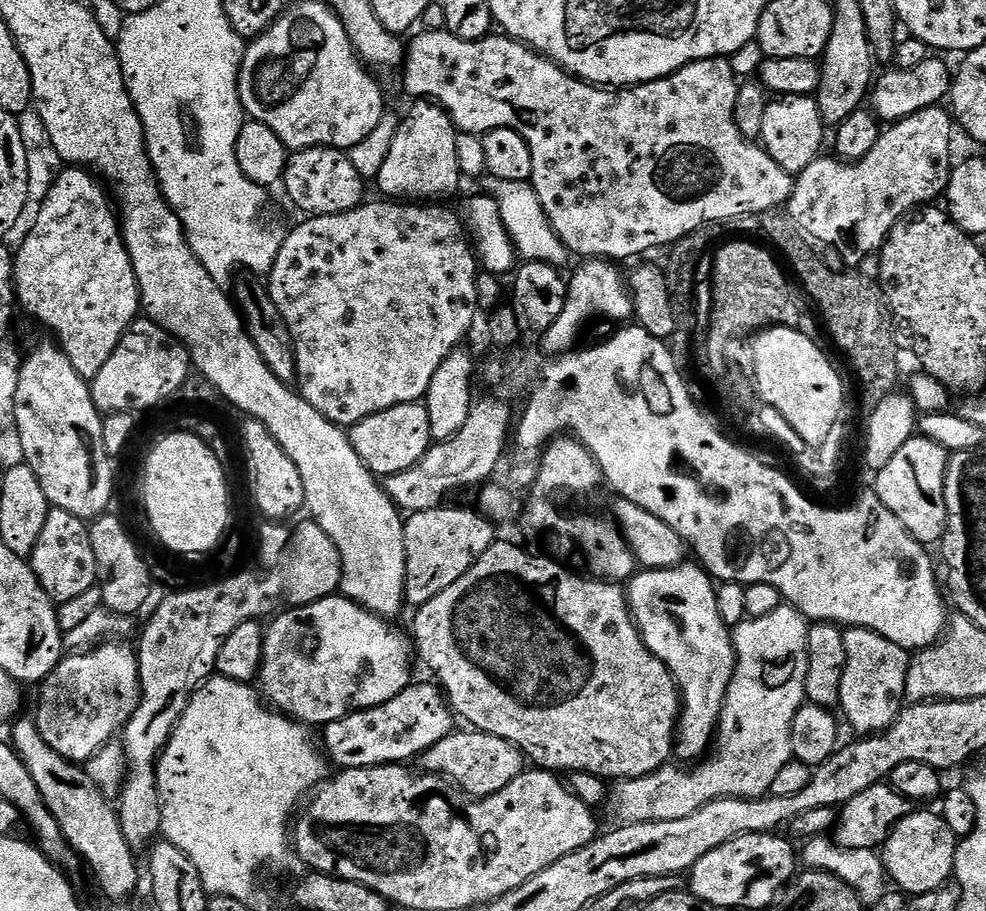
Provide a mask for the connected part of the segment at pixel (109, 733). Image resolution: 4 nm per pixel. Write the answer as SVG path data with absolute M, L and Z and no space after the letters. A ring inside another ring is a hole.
M104 642L91 650L84 650L79 654L65 655L64 659L58 662L58 666L54 666L52 673L45 680L40 681L38 691L40 691L40 697L36 700L34 719L38 726L38 732L42 734L42 738L46 738L46 744L58 754L62 754L62 758L73 762L87 762L92 759L94 754L98 754L103 750L107 744L111 744L117 739L118 733L128 723L128 719L132 716L132 711L136 709L136 704L140 701L140 657L137 649L133 645L131 648L128 642Z

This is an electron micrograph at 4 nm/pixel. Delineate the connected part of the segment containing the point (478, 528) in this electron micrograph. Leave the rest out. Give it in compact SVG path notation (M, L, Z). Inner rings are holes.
M448 507L414 512L404 520L404 599L409 605L419 606L430 602L430 598L438 598L446 586L454 586L454 582L458 582L458 578L462 578L498 539L497 525L487 516L468 508Z

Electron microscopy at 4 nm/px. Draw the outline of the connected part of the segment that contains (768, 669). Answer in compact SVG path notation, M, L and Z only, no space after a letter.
M787 602L781 603L780 608L774 610L774 614L766 614L766 618L745 618L741 624L735 625L732 644L736 647L736 669L726 690L718 735L714 740L714 751L695 766L665 766L642 778L619 781L610 792L612 812L620 819L617 821L624 824L670 822L674 818L690 818L694 810L702 810L702 806L715 800L755 800L771 793L778 770L782 770L782 766L794 759L792 727L798 710L806 703L804 687L808 665L809 627L809 621L803 614Z

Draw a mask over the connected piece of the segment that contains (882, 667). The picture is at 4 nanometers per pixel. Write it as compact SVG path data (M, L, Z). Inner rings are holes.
M849 628L844 632L846 670L842 670L839 711L844 711L857 737L874 736L884 732L900 716L905 707L905 690L909 653L902 646L882 638L874 630Z

